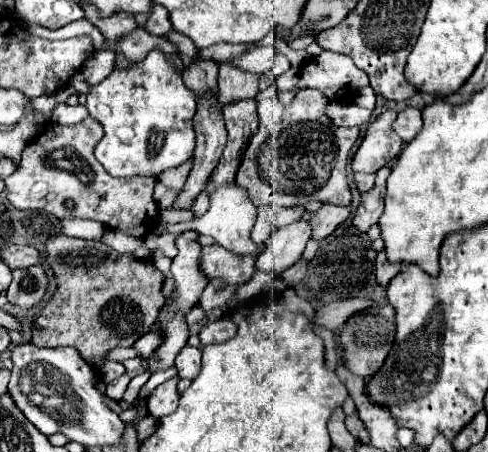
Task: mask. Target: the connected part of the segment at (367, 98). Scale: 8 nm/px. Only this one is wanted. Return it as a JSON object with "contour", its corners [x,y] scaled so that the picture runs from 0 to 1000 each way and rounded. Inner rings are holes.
{"contour":[[[760,192],[736,197],[736,201],[732,201],[732,215],[727,215],[727,228],[764,246],[764,237],[768,237],[768,206],[764,206],[764,197],[760,197]]]}

